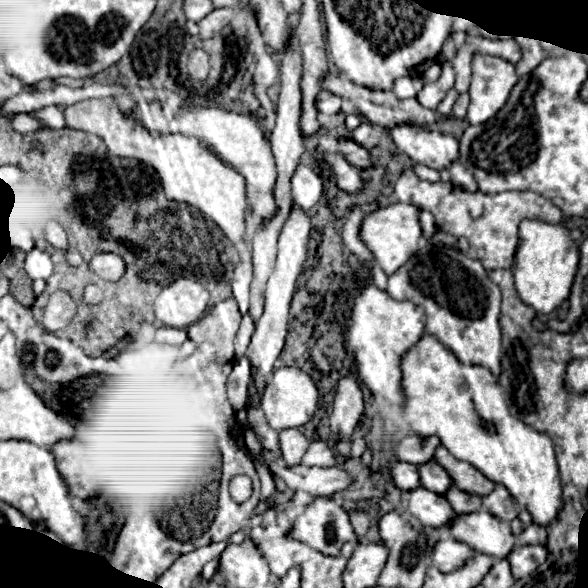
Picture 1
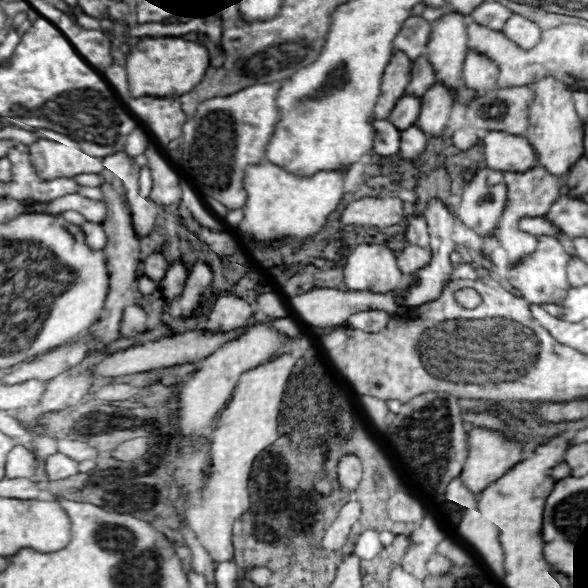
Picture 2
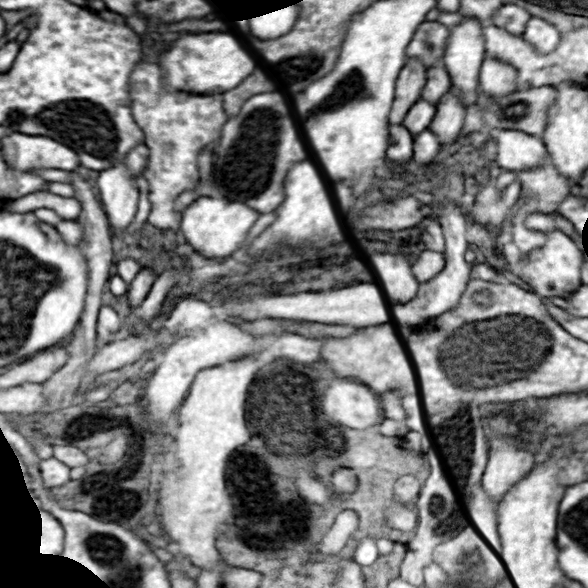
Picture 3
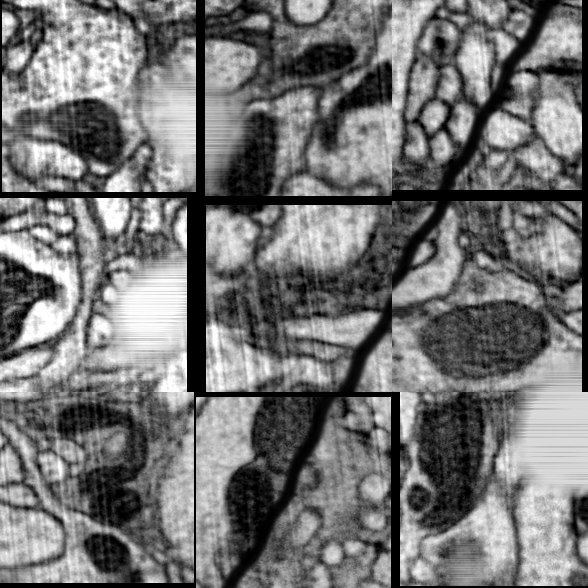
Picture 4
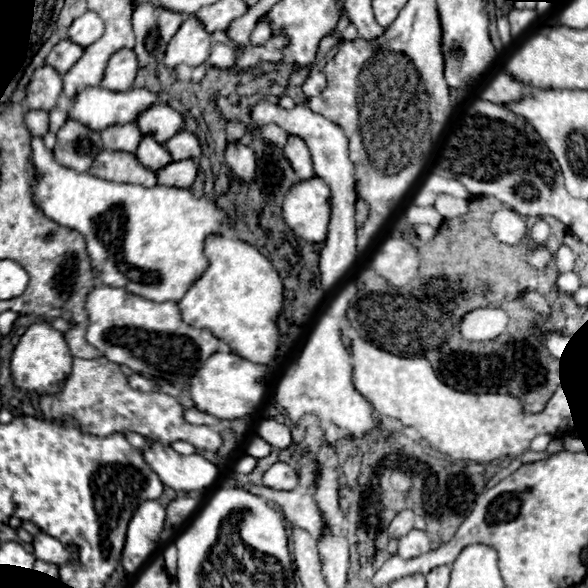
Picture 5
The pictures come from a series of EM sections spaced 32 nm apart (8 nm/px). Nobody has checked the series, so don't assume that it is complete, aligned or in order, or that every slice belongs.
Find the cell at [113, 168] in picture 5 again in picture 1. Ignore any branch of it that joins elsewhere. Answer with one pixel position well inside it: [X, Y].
[465, 475]

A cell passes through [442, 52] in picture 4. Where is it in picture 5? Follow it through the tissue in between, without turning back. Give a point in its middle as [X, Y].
[75, 144]

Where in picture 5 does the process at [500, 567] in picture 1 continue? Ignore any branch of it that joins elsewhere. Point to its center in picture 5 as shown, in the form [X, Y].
[63, 55]

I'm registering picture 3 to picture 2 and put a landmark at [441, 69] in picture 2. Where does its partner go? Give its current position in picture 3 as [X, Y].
[458, 71]

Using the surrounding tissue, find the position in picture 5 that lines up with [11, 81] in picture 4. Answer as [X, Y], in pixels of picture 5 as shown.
[70, 558]

